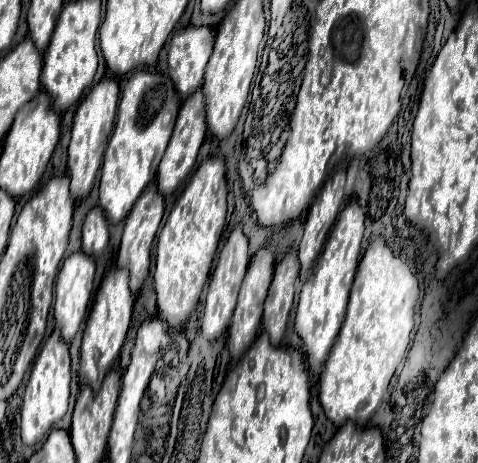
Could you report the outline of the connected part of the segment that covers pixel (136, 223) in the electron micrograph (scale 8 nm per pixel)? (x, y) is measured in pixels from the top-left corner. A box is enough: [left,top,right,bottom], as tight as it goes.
[117,182,165,294]

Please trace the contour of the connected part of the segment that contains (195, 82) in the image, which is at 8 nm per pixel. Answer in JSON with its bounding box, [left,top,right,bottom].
[169,26,215,100]

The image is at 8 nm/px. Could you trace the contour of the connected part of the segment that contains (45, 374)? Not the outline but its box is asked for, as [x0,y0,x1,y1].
[21,330,70,446]

